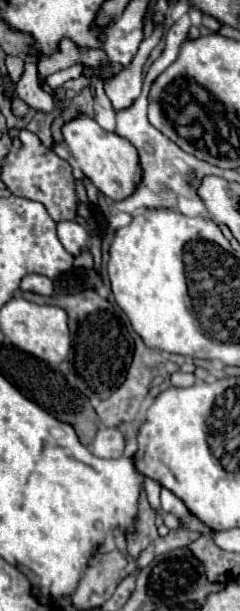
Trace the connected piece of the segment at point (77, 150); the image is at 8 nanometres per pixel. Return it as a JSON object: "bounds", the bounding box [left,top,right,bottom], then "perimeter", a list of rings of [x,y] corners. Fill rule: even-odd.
{"bounds":[63,116,143,202],"perimeter":[[[79,116],[79,118],[71,120],[69,124],[63,126],[63,136],[65,136],[65,142],[67,142],[73,158],[77,160],[79,168],[83,170],[83,174],[109,200],[115,200],[115,202],[125,200],[141,184],[143,168],[139,164],[139,154],[137,154],[135,146],[131,146],[131,142],[127,142],[125,138],[119,138],[117,134],[105,132],[93,118]]]}

